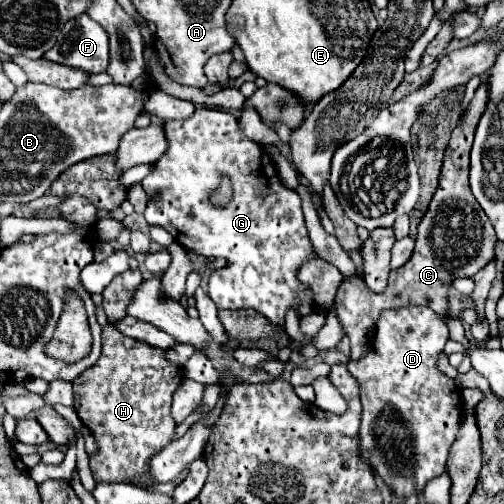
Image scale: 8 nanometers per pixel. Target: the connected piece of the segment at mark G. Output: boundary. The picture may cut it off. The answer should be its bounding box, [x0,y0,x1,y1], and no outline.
[144,106,316,326]

